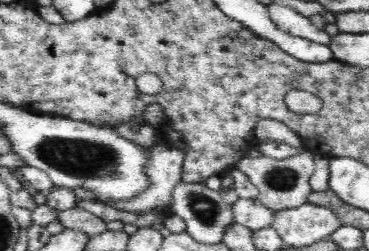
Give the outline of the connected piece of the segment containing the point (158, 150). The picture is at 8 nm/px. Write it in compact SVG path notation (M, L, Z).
M164 143L156 144L151 149L152 153L144 166L144 172L150 180L150 189L146 189L136 199L108 202L108 206L132 213L161 209L165 211L165 216L171 214L172 195L181 179L184 155Z

